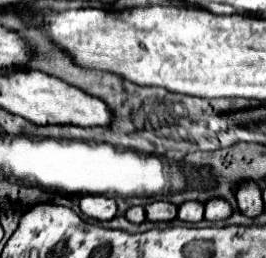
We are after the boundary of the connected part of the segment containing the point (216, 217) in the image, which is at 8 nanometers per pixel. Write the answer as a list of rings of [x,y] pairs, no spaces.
[[[213,197],[205,201],[205,219],[209,221],[221,221],[231,215],[231,205],[223,197]]]

